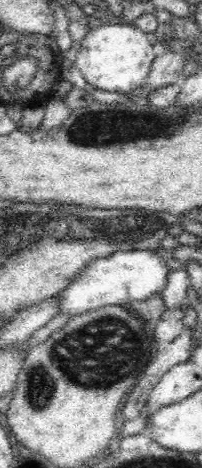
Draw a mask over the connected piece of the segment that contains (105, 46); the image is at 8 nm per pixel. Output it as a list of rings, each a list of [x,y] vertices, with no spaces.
[[[104,24],[88,31],[81,40],[76,65],[93,88],[119,93],[132,92],[146,81],[155,56],[154,44],[142,29],[131,24]]]

